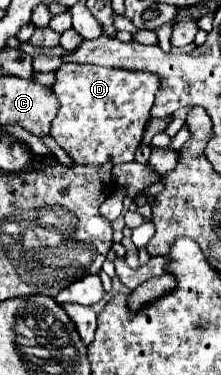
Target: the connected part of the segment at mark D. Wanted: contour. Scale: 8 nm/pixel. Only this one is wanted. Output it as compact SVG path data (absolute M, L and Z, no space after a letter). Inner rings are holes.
M65 62L57 70L57 80L53 84L61 108L53 120L51 136L77 164L133 162L157 90L159 78L147 72Z

